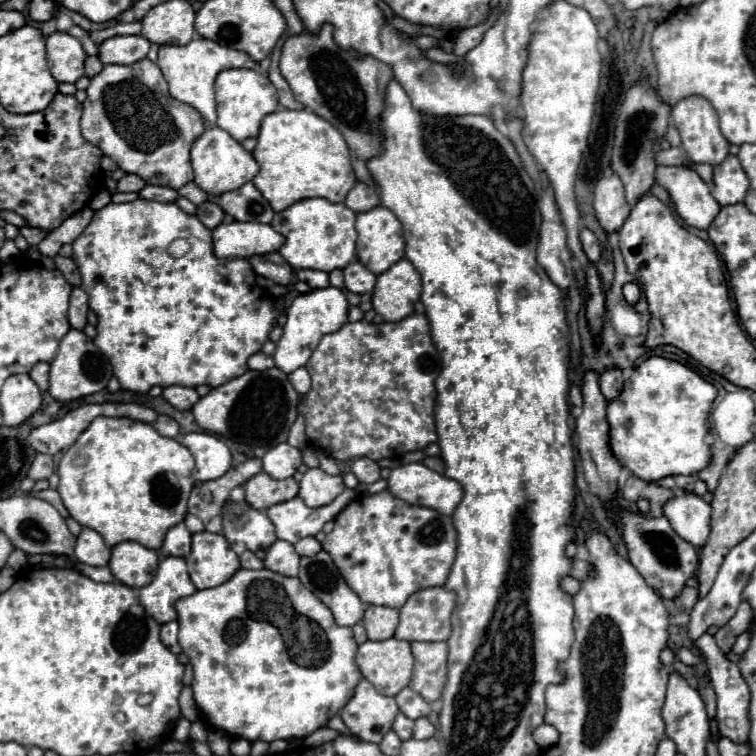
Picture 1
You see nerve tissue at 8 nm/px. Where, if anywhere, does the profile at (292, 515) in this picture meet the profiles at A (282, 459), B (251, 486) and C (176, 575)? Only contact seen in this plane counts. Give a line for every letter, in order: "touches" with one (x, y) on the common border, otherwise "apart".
A: apart
B: touches (281, 501)
C: apart

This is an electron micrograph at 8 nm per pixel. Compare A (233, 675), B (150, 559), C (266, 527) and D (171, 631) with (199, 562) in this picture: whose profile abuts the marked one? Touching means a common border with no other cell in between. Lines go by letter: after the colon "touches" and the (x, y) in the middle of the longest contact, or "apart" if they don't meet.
A: touches (220, 583)
B: apart
C: touches (227, 540)
D: apart

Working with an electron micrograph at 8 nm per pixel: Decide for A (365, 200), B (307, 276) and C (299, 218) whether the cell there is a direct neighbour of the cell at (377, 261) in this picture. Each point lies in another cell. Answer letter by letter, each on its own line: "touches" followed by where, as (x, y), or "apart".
A: touches (369, 210)
B: apart
C: touches (356, 237)

